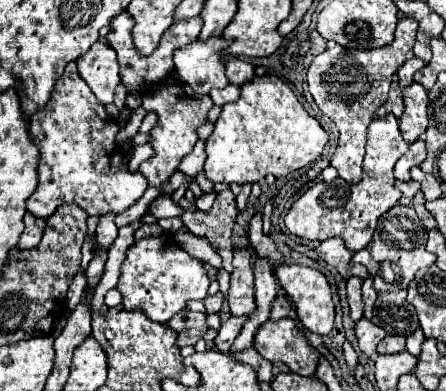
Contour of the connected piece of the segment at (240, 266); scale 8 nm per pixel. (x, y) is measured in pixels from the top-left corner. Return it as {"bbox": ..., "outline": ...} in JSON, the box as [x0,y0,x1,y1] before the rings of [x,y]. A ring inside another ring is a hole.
{"bbox":[228,249,256,315],"outline":[[[234,249],[234,271],[230,281],[228,305],[232,315],[250,315],[256,309],[254,303],[254,277],[248,249]]]}

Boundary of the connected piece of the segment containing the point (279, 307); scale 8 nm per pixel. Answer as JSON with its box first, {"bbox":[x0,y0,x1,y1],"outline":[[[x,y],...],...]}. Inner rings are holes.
{"bbox":[270,291,290,321],"outline":[[[278,291],[278,295],[276,295],[276,299],[272,301],[272,309],[270,309],[270,319],[274,319],[274,321],[278,321],[278,319],[282,319],[282,317],[288,317],[288,313],[290,313],[290,301],[282,295],[282,291]]]}

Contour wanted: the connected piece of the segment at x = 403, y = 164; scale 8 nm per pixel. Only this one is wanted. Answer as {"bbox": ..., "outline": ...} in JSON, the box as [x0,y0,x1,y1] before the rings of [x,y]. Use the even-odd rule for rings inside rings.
{"bbox":[394,139,426,181],"outline":[[[418,139],[414,143],[410,143],[408,151],[398,159],[396,167],[394,167],[394,175],[398,181],[410,181],[410,169],[414,165],[420,165],[426,159],[426,147],[424,147],[424,139]]]}

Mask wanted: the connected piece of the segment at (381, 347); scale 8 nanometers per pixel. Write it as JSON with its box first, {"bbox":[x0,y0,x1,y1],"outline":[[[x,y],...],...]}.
{"bbox":[378,335,404,355],"outline":[[[390,335],[390,337],[384,337],[380,343],[378,343],[378,353],[382,355],[392,355],[392,353],[400,353],[404,351],[404,337],[400,335]]]}

